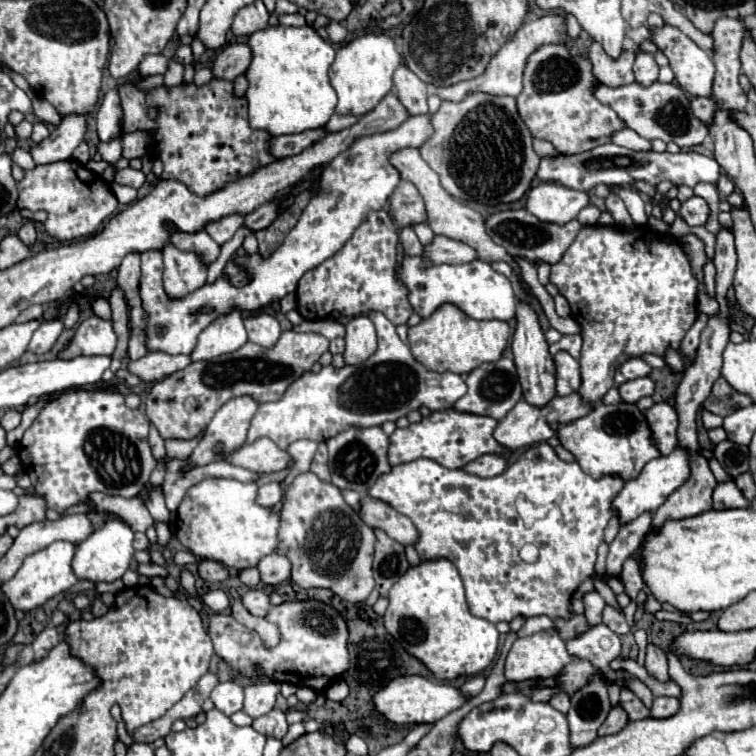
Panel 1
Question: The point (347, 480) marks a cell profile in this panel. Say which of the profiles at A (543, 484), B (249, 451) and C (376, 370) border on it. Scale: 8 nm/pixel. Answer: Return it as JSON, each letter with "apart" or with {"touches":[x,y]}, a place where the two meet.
{"A":{"touches":[377,479]},"B":"apart","C":{"touches":[350,428]}}

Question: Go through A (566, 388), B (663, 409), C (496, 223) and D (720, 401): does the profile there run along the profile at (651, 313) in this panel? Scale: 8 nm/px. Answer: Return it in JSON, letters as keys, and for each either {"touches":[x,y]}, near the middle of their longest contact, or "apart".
{"A":{"touches":[579,375]},"B":"apart","C":{"touches":[567,247]},"D":"apart"}

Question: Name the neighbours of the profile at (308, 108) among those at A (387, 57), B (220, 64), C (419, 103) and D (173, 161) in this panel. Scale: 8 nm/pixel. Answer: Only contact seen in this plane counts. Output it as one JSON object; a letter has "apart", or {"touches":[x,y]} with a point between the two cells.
{"A":{"touches":[329,80]},"B":{"touches":[251,55]},"C":"apart","D":{"touches":[248,120]}}

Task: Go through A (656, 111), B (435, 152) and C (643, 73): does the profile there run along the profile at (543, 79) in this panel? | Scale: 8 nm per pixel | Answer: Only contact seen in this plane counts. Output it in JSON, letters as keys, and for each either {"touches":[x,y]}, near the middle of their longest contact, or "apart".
{"A":{"touches":[607,104]},"B":{"touches":[523,120]},"C":"apart"}

